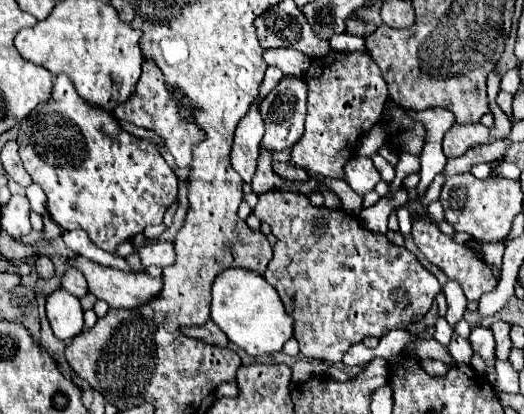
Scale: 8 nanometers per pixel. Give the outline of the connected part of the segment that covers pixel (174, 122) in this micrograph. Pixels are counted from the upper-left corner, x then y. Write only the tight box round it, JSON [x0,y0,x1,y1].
[114,62,202,168]

